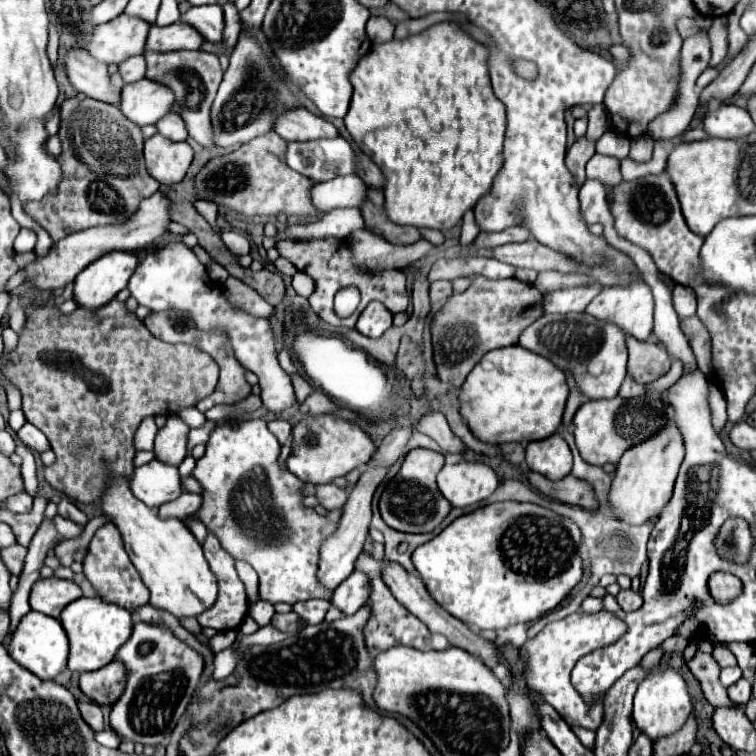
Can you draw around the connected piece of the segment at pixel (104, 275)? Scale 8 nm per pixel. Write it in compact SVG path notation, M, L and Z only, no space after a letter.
M112 250L88 264L74 280L74 300L86 310L108 304L128 286L138 266L138 254L132 250Z

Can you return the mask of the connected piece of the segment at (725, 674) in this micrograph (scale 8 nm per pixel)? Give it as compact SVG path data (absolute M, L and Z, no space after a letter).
M734 666L734 668L724 668L722 674L720 674L720 682L722 682L724 688L728 688L728 686L734 684L734 682L738 682L740 678L742 678L742 672L740 672L738 666Z

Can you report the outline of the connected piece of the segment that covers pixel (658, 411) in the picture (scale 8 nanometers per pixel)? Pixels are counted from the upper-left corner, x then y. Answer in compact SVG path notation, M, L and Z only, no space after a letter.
M646 394L642 398L628 398L628 400L616 396L612 400L584 402L578 408L572 422L580 456L594 466L604 466L606 462L616 464L628 448L652 438L660 428L666 426L666 420L668 420L666 408L668 404L662 398L652 394Z

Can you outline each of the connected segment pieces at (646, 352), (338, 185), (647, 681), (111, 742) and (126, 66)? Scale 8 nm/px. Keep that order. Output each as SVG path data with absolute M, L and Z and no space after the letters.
M632 336L626 338L628 346L628 372L634 376L634 380L648 384L658 380L670 370L672 356L666 352L664 346L660 346L654 340L636 340Z
M336 176L334 180L316 184L312 188L312 202L318 210L330 212L334 208L358 208L364 200L366 184L356 176Z
M666 668L666 670L656 670L656 672L648 674L640 682L636 696L634 696L632 720L640 732L644 732L652 740L656 740L660 736L668 736L668 734L674 734L676 730L680 730L680 726L686 722L690 712L692 712L692 700L688 694L686 680L680 676L678 670Z
M104 728L102 732L94 732L94 740L106 748L118 748L122 738L112 728Z
M132 56L132 58L128 58L126 62L122 62L122 64L118 66L118 72L120 72L124 84L128 84L128 82L138 82L138 80L144 78L144 74L146 74L144 56Z

